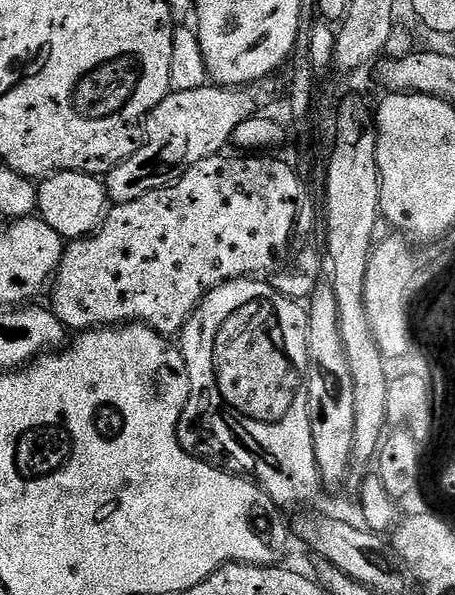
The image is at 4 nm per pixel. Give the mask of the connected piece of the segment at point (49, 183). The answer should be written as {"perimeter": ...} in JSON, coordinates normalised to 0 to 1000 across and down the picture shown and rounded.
{"perimeter":[[[132,286],[123,292],[108,292],[86,308],[79,345],[86,365],[110,376],[119,390],[127,390],[145,403],[165,403],[209,393],[235,373],[242,334],[235,311],[213,294]]]}

